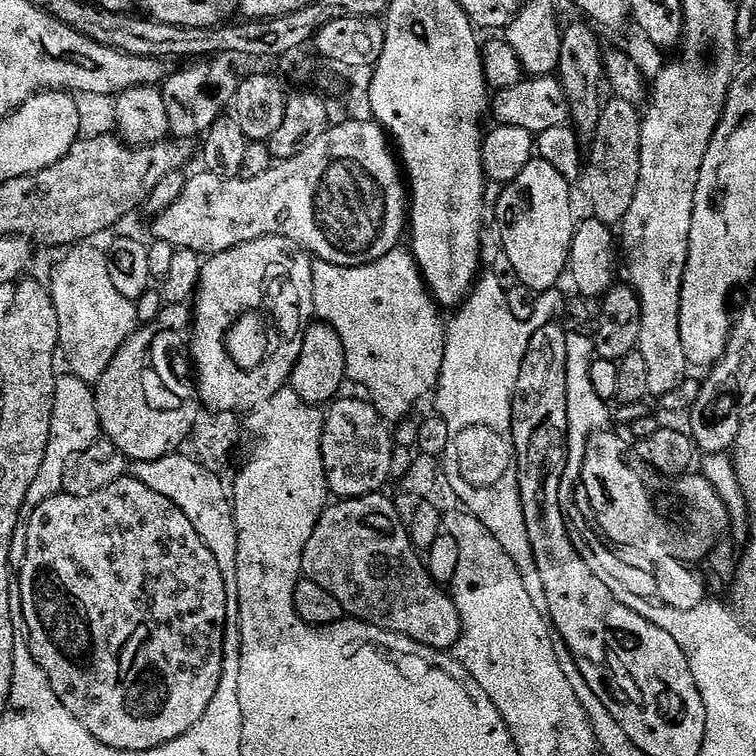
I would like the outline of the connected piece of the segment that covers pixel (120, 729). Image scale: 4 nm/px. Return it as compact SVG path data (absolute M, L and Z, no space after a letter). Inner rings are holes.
M131 478L115 480L97 493L77 500L48 500L48 504L32 516L32 532L28 532L28 565L24 567L22 578L22 611L28 614L32 648L36 648L36 656L40 656L39 671L48 679L47 687L58 694L69 717L78 722L83 731L94 734L98 742L120 751L150 750L186 734L186 730L206 714L206 706L210 706L210 698L214 698L226 669L224 615L228 611L222 570L218 570L214 554L210 554L198 530L194 530L190 518L186 518L170 498Z

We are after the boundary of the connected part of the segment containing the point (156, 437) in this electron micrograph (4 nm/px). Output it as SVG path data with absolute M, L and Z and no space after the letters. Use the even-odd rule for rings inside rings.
M129 336L95 385L100 431L129 461L157 460L175 453L196 424L198 392L180 380L177 369L159 369L151 356L151 339Z

